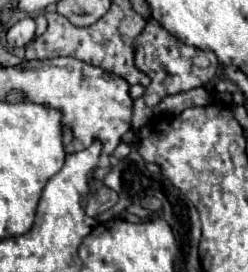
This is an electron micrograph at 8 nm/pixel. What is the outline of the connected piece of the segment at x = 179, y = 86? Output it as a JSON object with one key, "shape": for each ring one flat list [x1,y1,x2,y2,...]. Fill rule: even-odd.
{"shape":[[152,17,146,19,146,29,142,31,140,37,134,41,134,63,136,63,136,69,140,69,142,73,146,73,150,77,150,85,146,87,144,95,134,101,134,107,132,107,132,113,134,113,132,127,136,131,152,117,152,107,164,95,186,93,186,91,192,91,196,87,202,87,204,83,208,83,216,75,216,69,220,65,218,59,208,51,202,51,196,47,186,47,186,45,178,45,178,47,170,45,168,43,170,35],[140,41,142,41,142,47,140,47],[150,51,152,51,152,55,150,55]]}

